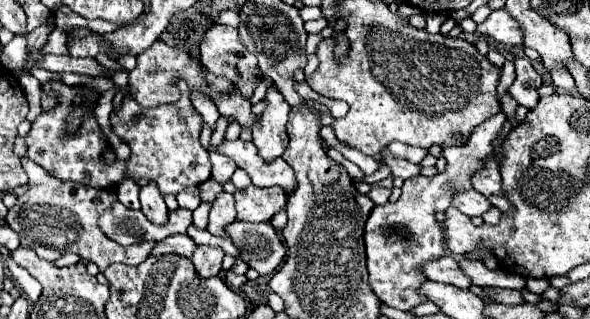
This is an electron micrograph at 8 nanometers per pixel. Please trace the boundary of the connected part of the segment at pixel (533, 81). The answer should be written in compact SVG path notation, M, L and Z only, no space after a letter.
M515 59L515 69L517 69L517 79L515 79L513 87L509 89L509 93L517 101L517 105L533 109L539 101L537 91L543 85L543 79L531 67L531 63L527 59Z

